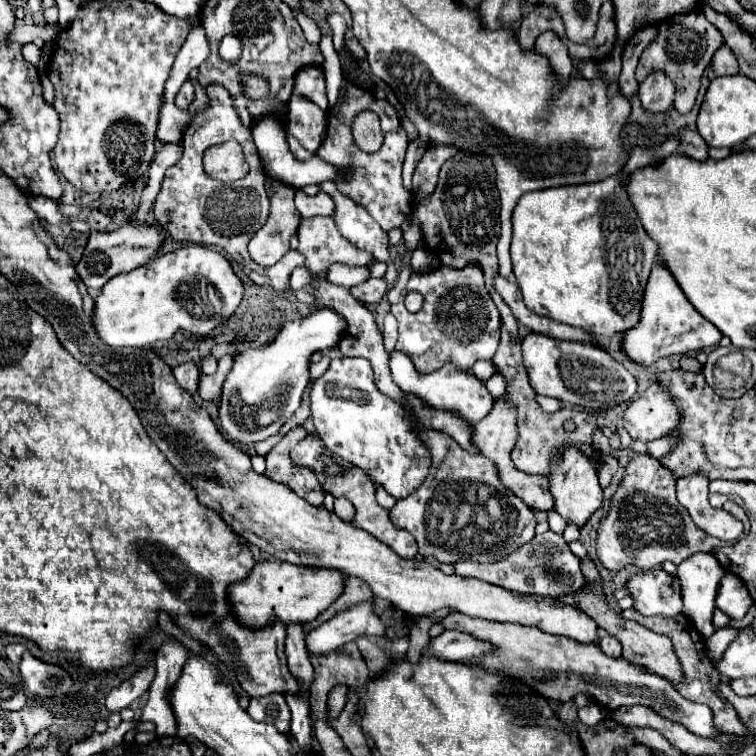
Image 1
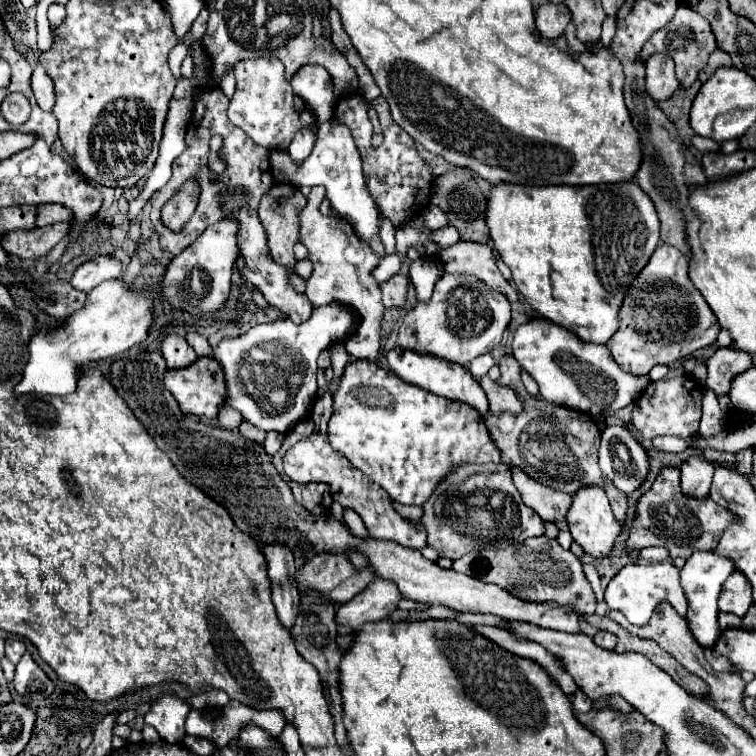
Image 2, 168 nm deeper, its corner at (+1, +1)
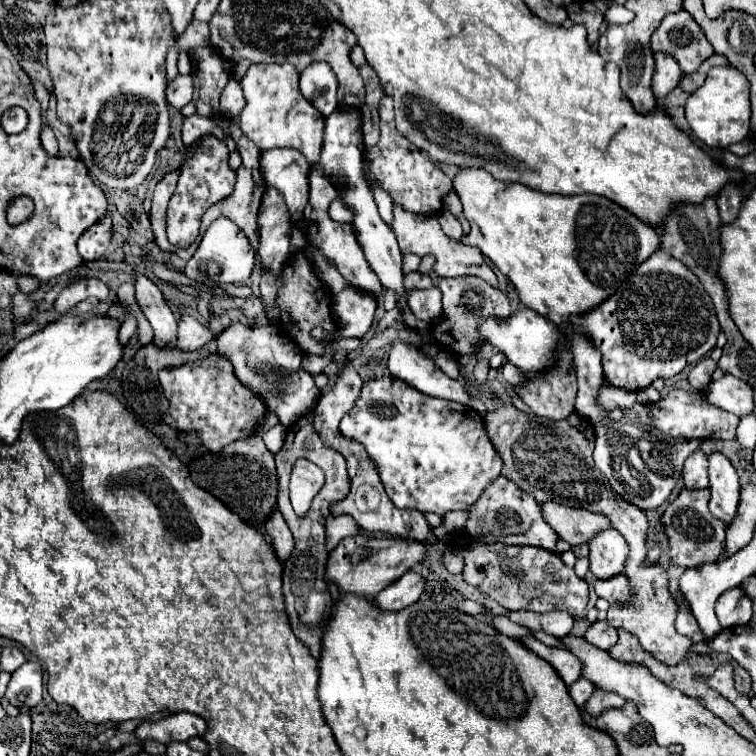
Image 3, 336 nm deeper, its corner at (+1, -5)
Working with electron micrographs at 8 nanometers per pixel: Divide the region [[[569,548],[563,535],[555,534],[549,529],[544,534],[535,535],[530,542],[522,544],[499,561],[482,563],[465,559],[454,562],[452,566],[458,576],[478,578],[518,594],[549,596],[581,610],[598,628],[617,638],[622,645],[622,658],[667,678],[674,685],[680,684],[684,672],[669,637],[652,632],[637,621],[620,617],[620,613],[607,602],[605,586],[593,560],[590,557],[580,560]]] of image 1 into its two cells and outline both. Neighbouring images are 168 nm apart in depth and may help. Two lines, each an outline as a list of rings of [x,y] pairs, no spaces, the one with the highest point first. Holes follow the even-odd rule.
[[[549,529],[544,534],[535,535],[530,542],[522,544],[499,561],[482,563],[465,559],[454,562],[452,566],[458,576],[478,578],[518,594],[549,596],[559,600],[565,595],[586,590],[588,585],[582,572],[582,560],[569,548],[563,535]]]
[[[585,557],[581,561],[581,567],[583,575],[588,581],[587,589],[579,591],[579,593],[565,595],[559,601],[581,610],[581,612],[587,614],[588,618],[594,621],[598,628],[606,630],[609,635],[617,638],[622,645],[622,658],[650,672],[655,672],[655,674],[659,674],[663,678],[667,678],[674,685],[680,684],[684,679],[684,672],[681,667],[681,661],[677,658],[673,643],[669,637],[652,632],[645,626],[638,624],[637,621],[626,620],[620,617],[620,613],[612,609],[609,602],[607,602],[608,597],[604,593],[605,586],[593,560],[590,557]]]

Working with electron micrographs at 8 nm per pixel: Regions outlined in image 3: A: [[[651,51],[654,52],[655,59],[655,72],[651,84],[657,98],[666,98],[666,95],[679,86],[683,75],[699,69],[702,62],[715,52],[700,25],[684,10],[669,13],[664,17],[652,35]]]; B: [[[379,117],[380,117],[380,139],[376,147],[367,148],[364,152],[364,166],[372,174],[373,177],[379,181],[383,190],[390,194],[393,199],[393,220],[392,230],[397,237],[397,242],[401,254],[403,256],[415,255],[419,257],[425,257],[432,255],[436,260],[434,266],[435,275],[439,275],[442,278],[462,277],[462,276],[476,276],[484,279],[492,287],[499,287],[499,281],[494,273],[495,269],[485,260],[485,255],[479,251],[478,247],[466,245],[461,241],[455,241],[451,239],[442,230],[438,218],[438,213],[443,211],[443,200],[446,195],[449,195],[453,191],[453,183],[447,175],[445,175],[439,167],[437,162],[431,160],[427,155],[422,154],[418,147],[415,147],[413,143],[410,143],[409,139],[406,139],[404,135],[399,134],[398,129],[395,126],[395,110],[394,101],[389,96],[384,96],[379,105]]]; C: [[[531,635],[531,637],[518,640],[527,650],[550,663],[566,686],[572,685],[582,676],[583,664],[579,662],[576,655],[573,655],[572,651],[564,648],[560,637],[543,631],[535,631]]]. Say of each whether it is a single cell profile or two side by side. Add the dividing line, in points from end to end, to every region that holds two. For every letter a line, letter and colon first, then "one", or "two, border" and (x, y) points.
A: two, border (654, 52), (660, 51), (669, 54), (683, 74)
B: two, border (393, 204), (401, 204), (412, 212), (436, 215)
C: two, border (532, 636), (550, 646), (559, 645), (563, 647)

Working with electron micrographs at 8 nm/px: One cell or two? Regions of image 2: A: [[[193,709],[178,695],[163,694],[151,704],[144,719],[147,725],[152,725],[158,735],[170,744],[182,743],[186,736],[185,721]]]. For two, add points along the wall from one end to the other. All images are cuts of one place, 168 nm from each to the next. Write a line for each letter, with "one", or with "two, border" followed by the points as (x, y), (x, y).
A: one

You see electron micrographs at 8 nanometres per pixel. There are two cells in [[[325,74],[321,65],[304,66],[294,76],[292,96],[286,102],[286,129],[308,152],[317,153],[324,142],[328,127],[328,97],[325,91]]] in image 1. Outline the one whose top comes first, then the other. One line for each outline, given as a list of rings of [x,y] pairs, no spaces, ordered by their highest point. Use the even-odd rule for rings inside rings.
[[[321,65],[304,66],[298,73],[295,73],[292,96],[314,102],[319,109],[327,111],[329,106],[325,82]]]
[[[291,96],[286,102],[286,129],[308,152],[317,153],[328,127],[327,113],[314,102]]]

